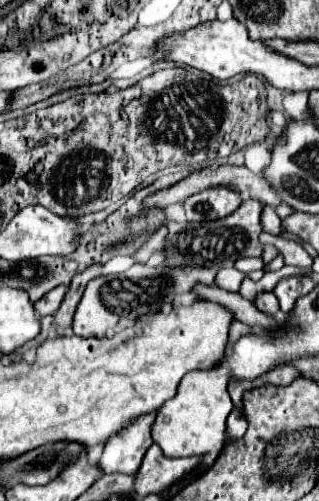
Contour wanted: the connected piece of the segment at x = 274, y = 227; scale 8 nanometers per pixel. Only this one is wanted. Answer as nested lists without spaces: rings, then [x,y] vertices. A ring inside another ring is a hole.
[[[263,204],[261,224],[265,232],[272,233],[272,235],[280,235],[282,233],[280,217],[274,213],[274,209],[269,205]]]

